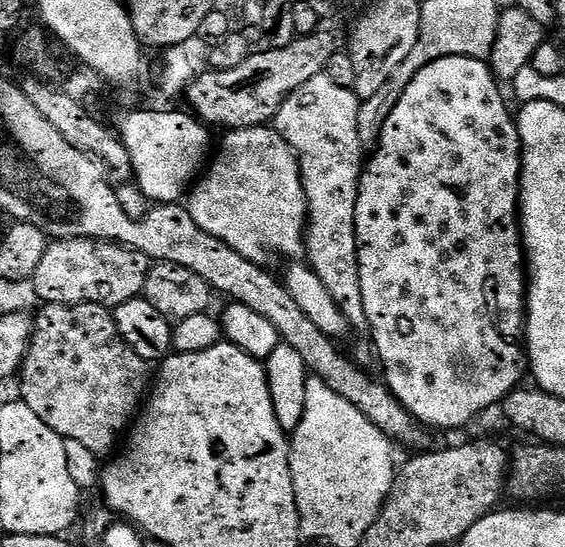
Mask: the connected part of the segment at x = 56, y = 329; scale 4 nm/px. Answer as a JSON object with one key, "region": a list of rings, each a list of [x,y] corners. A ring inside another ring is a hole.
{"region":[[[43,304],[40,309],[39,317],[36,315],[33,320],[31,346],[27,350],[26,358],[23,359],[22,368],[17,373],[20,392],[18,392],[18,395],[21,397],[23,403],[29,406],[29,410],[33,410],[33,414],[37,414],[37,418],[41,418],[41,422],[45,422],[58,436],[66,440],[83,443],[95,456],[105,458],[105,455],[118,442],[121,434],[123,433],[124,435],[128,431],[130,424],[136,419],[145,397],[148,395],[148,361],[143,360],[141,354],[137,354],[137,350],[133,350],[133,346],[129,346],[125,342],[125,338],[121,338],[121,334],[117,330],[117,322],[110,308],[102,308],[100,304]]]}

